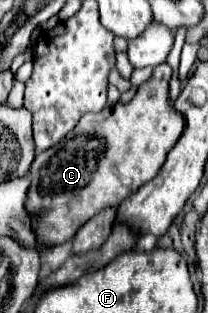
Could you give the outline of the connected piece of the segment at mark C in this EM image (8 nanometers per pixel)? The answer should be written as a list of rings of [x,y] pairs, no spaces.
[[[169,64],[157,66],[153,70],[151,80],[139,86],[131,102],[127,104],[117,102],[115,106],[107,106],[101,112],[85,114],[73,128],[73,132],[65,136],[65,140],[35,156],[29,170],[31,188],[25,208],[29,208],[29,212],[33,214],[33,226],[37,228],[35,234],[41,242],[55,246],[71,240],[75,232],[99,210],[107,206],[119,206],[131,192],[135,192],[141,184],[149,182],[159,172],[167,152],[179,140],[185,124],[181,112],[177,112],[169,100],[169,78],[171,78]]]

